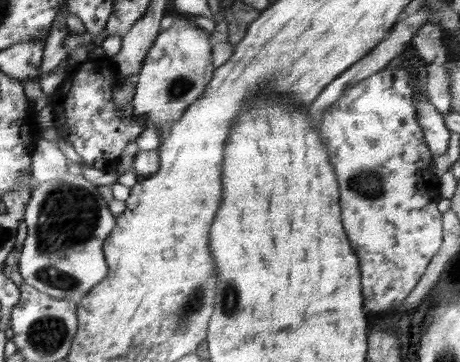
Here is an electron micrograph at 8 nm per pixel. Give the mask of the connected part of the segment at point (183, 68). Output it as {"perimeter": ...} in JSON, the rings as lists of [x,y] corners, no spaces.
{"perimeter":[[[185,16],[183,18],[177,17],[167,30],[163,30],[161,34],[157,35],[152,48],[142,61],[139,74],[137,74],[139,81],[131,100],[131,115],[137,118],[147,116],[151,121],[151,125],[163,134],[169,130],[171,125],[175,125],[177,121],[180,121],[180,118],[187,112],[189,105],[204,94],[205,88],[208,88],[208,84],[211,82],[211,76],[215,76],[213,74],[213,70],[215,70],[213,66],[215,64],[211,64],[211,48],[213,48],[213,44],[209,42],[210,33],[199,28],[194,20],[195,18],[185,18]]]}

